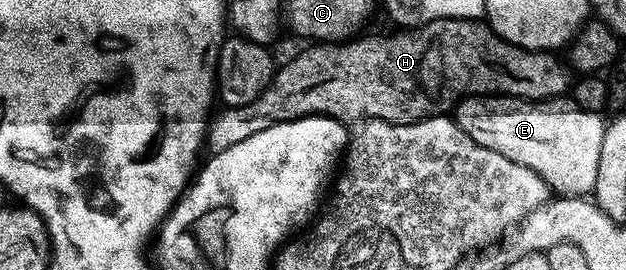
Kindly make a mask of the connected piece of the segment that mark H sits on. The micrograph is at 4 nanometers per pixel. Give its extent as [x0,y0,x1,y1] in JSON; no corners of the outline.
[208,19,572,152]

